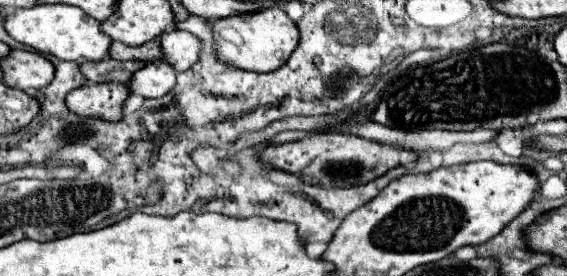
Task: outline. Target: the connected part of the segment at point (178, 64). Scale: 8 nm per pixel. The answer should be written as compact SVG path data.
M172 30L160 36L160 48L164 52L164 62L168 62L176 72L186 72L198 60L200 40L196 40L190 32Z

